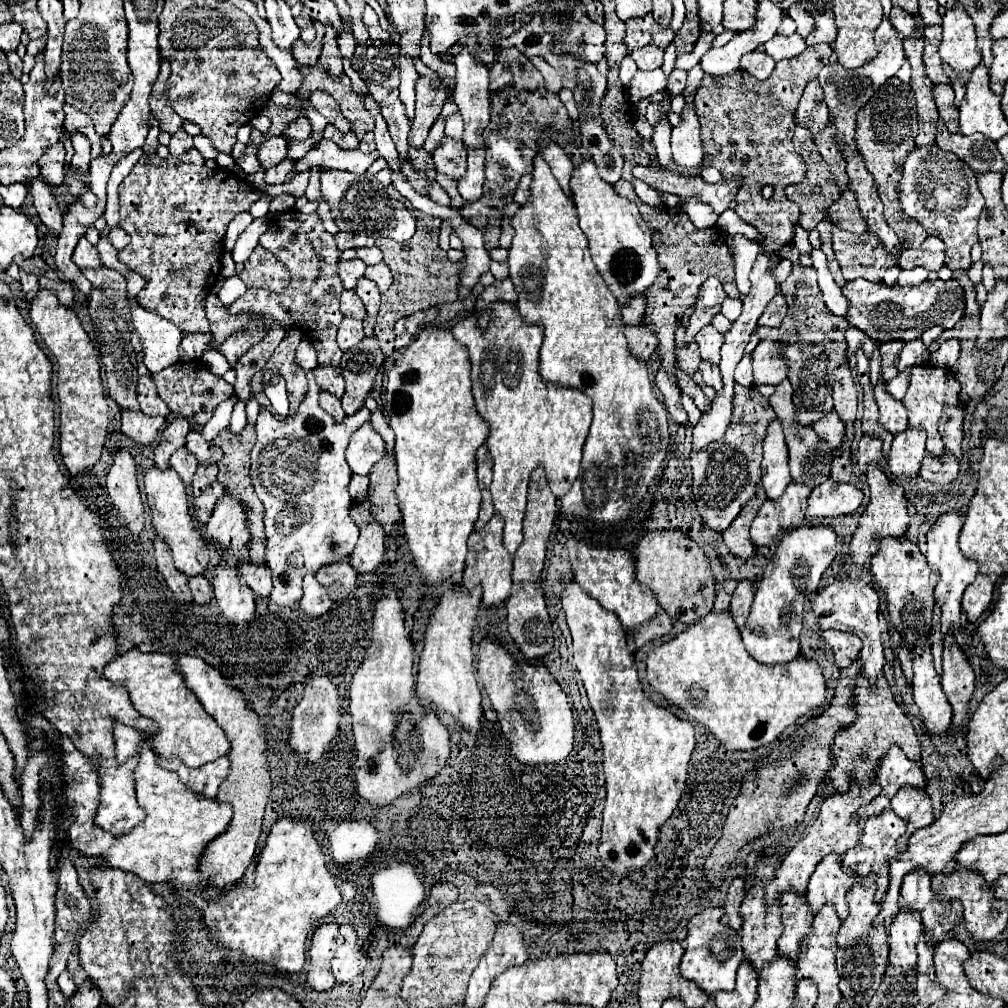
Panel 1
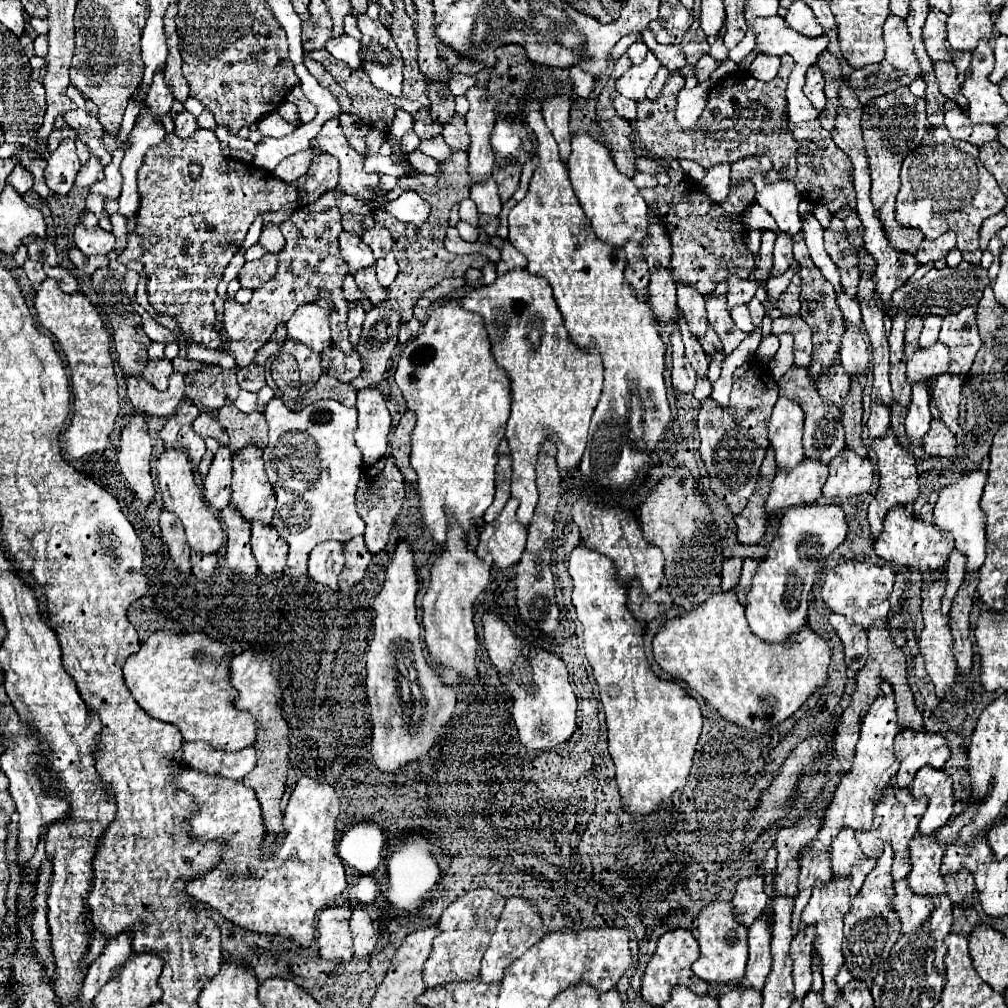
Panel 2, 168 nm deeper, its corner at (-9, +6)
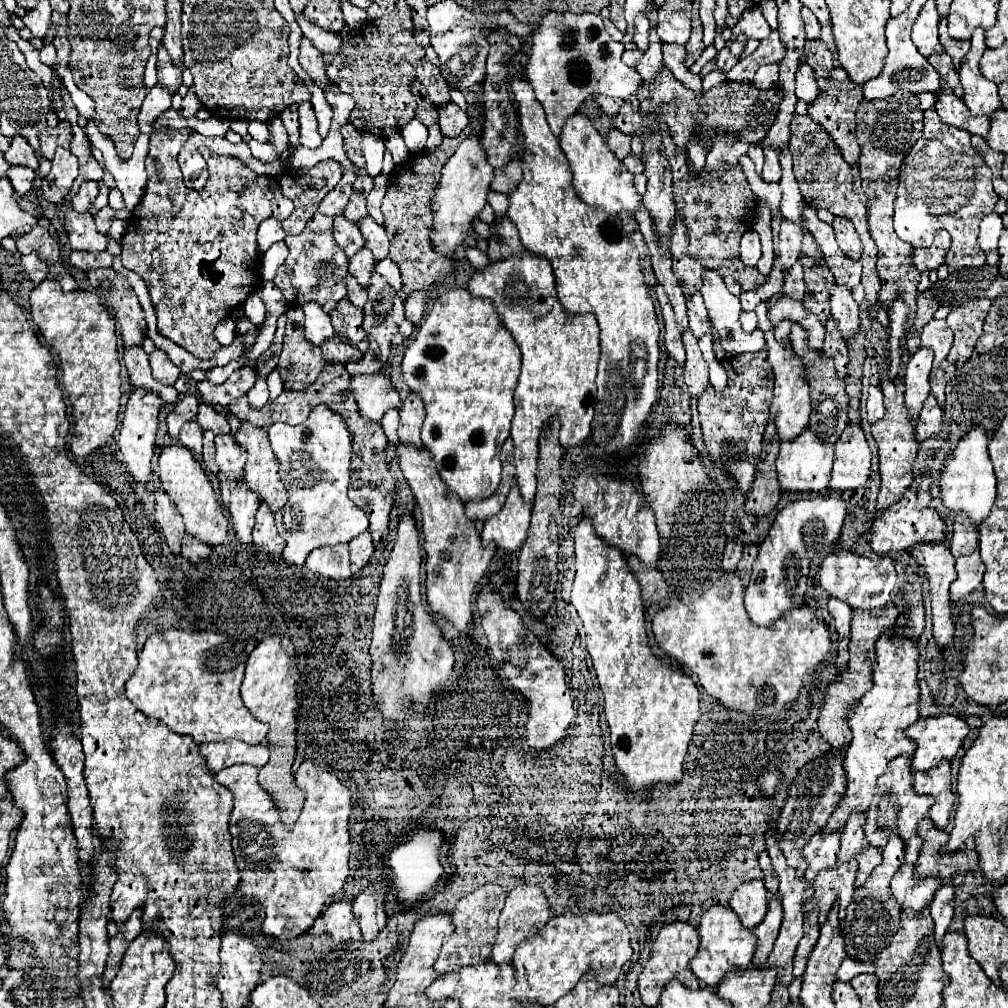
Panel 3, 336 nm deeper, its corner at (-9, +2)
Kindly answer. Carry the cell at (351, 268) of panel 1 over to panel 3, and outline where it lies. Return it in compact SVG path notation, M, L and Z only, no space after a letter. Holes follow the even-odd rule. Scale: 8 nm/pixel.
M337 214L337 218L335 218L335 242L341 246L341 250L349 258L353 254L357 254L365 246L363 236L361 236L357 224L349 222L343 214Z

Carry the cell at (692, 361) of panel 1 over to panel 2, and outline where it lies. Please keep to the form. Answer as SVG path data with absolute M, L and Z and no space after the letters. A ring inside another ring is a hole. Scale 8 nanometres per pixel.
M679 284L677 286L677 302L679 312L689 324L689 330L695 334L695 338L703 338L707 332L707 318L705 318L705 298L693 290L691 286Z

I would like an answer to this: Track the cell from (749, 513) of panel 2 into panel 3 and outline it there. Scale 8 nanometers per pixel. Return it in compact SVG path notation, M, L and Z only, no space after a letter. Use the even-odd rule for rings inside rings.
M769 418L763 434L763 452L759 456L755 480L749 488L749 496L745 502L745 510L755 516L769 514L781 498L781 486L777 482L777 470L775 470L775 460L779 454L781 440L777 438L775 428L777 426L773 426L773 418Z

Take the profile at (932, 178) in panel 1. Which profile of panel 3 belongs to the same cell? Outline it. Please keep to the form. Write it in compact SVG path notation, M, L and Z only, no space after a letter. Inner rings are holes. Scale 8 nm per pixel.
M935 108L925 110L923 136L913 144L901 164L895 198L895 232L913 248L931 246L933 234L939 228L951 234L951 248L945 256L949 272L985 264L985 252L977 242L979 222L993 212L999 198L991 184L991 170L981 154L973 150L969 138L969 132L941 122Z

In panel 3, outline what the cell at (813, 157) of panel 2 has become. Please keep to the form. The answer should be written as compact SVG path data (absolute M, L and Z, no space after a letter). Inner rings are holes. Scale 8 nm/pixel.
M793 116L793 126L791 126L791 140L789 140L789 150L793 154L793 172L799 184L799 190L805 198L805 202L813 208L827 208L833 216L841 216L853 222L857 234L861 236L861 242L865 246L865 252L861 256L863 264L863 278L861 284L865 288L865 300L867 308L877 306L877 294L879 294L879 276L875 272L875 262L877 262L877 248L873 238L869 236L867 230L867 196L861 188L861 178L859 178L859 168L849 166L841 158L839 146L825 134L825 128L811 120L809 116Z

